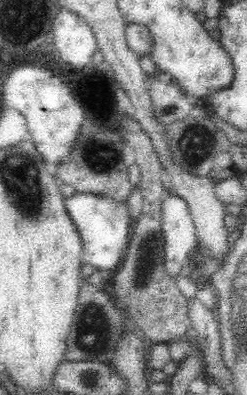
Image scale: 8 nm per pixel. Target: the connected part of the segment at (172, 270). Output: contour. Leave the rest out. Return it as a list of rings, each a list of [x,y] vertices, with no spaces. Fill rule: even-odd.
[[[172,192],[165,195],[161,210],[166,258],[164,267],[169,277],[175,279],[185,272],[182,265],[188,262],[190,252],[198,248],[194,220],[186,201]]]

